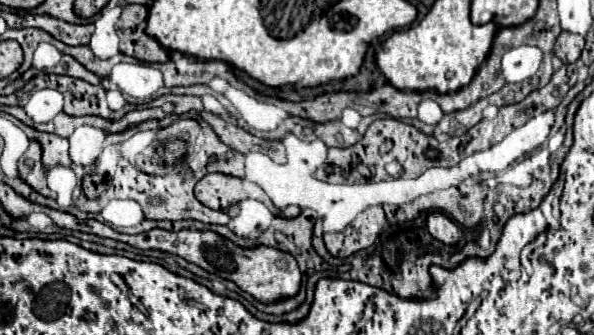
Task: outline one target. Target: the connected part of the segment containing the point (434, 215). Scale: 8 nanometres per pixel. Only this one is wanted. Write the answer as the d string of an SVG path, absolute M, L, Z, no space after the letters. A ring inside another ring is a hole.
M431 212L427 216L427 228L429 228L429 234L447 244L447 246L455 246L459 242L459 228L453 224L453 220L449 216L445 216L443 212Z

